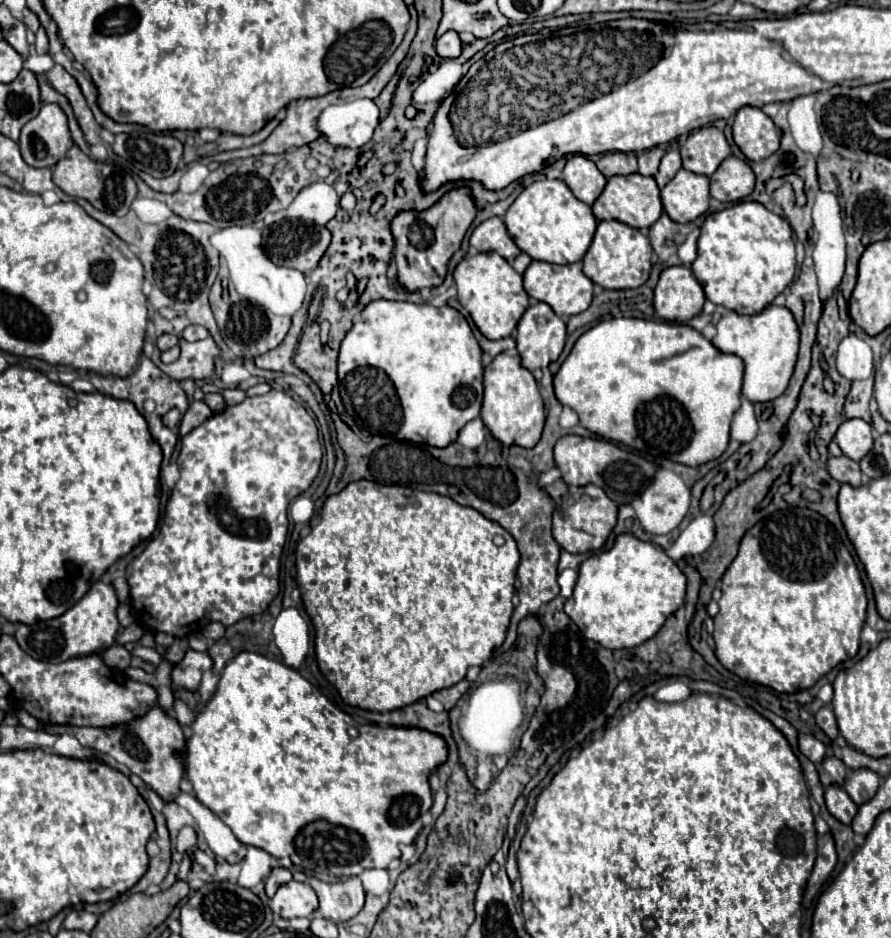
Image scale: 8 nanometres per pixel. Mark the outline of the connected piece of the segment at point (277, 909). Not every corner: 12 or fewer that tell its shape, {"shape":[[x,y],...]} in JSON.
{"shape":[[291,880],[271,898],[281,918],[311,916],[315,890]]}

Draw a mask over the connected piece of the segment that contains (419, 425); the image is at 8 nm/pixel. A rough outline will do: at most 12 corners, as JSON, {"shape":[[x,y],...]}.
{"shape":[[369,302],[341,342],[345,410],[445,448],[483,400],[451,306]]}

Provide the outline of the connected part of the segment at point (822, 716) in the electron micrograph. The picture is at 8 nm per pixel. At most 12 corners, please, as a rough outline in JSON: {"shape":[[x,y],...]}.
{"shape":[[829,706],[815,714],[819,726],[831,740],[837,738],[837,720]]}

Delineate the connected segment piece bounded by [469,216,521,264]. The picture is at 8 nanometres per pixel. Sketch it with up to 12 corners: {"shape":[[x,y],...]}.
{"shape":[[497,216],[473,230],[469,244],[501,254],[509,264],[521,252]]}

